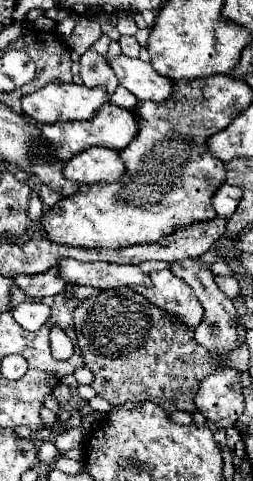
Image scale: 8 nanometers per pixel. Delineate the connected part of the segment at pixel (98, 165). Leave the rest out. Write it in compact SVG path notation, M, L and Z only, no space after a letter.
M89 148L73 156L65 168L65 178L79 184L97 184L97 182L117 182L125 172L125 164L119 158L119 152L109 148Z

